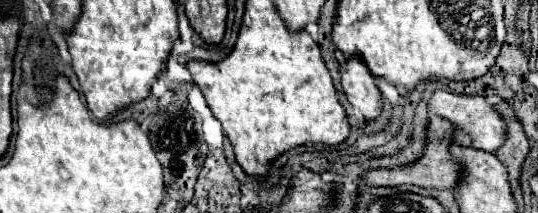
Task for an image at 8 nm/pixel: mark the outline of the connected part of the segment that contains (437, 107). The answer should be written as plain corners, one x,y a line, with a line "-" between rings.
435,90
427,106
429,106
431,114
447,118
453,124
455,144
479,148
485,152
497,152
497,148
503,144
505,124
503,124
501,116
497,114
497,110
485,102
485,98
481,98
481,96
459,96
459,94
451,94
445,90

